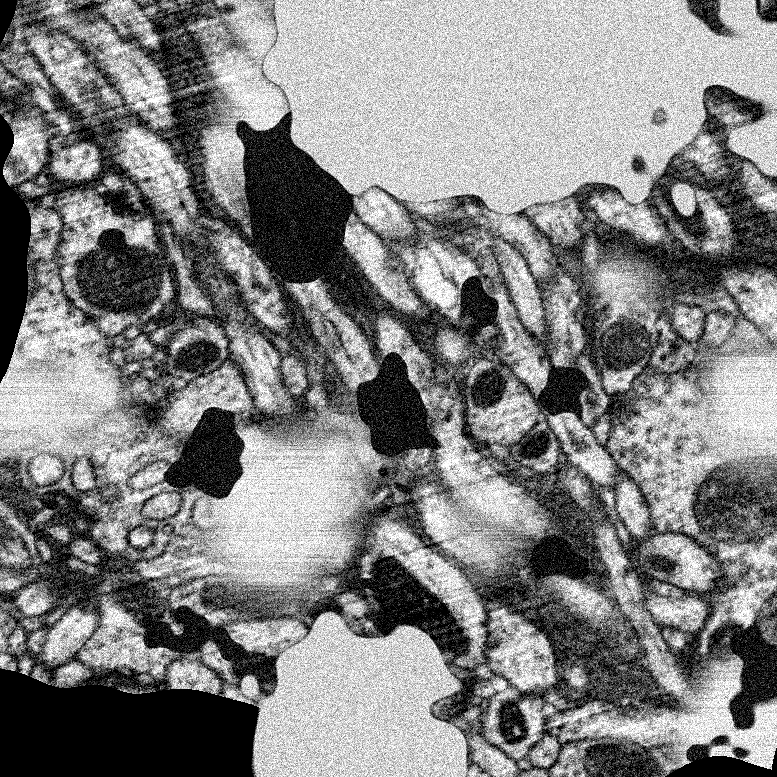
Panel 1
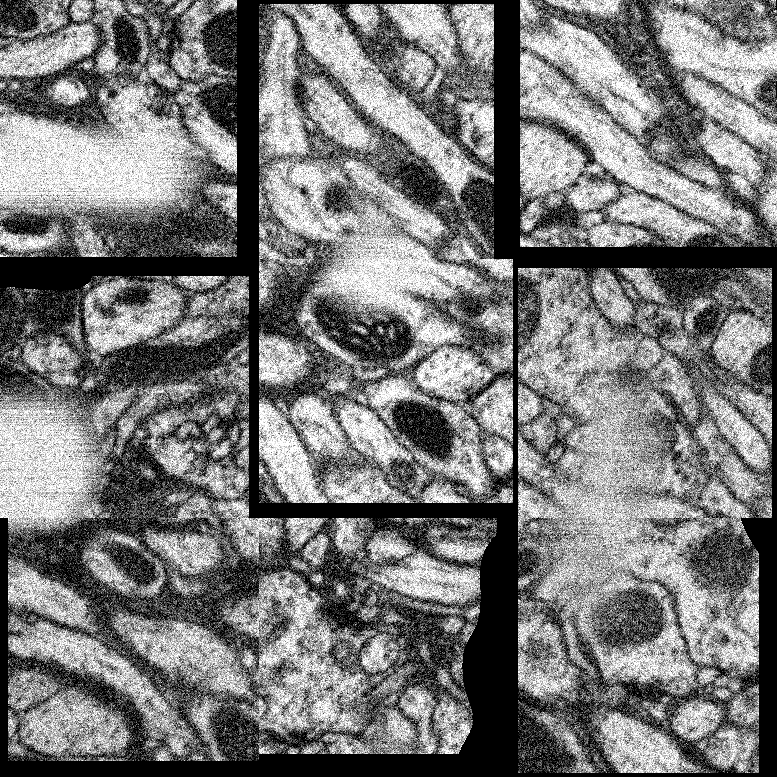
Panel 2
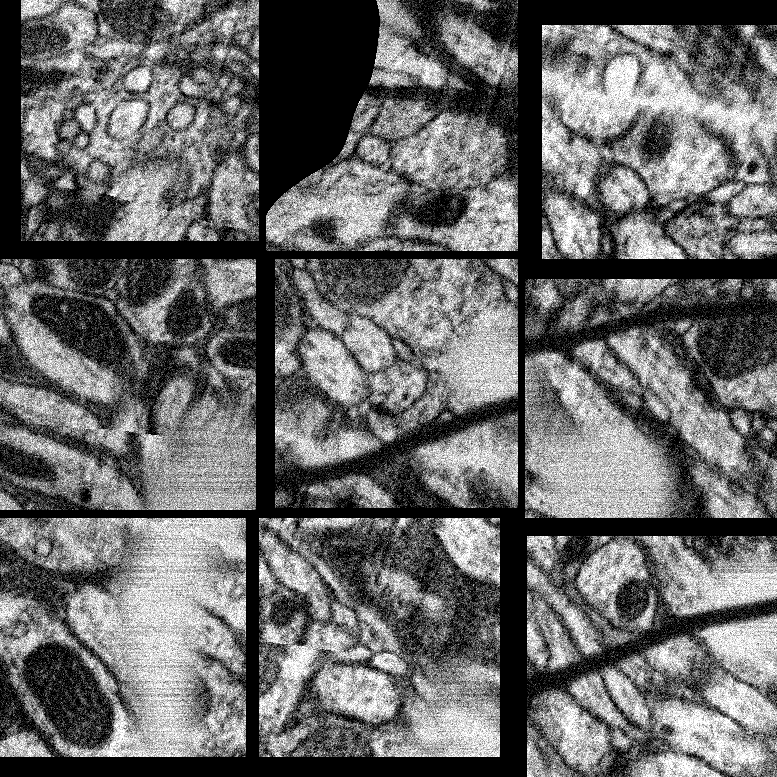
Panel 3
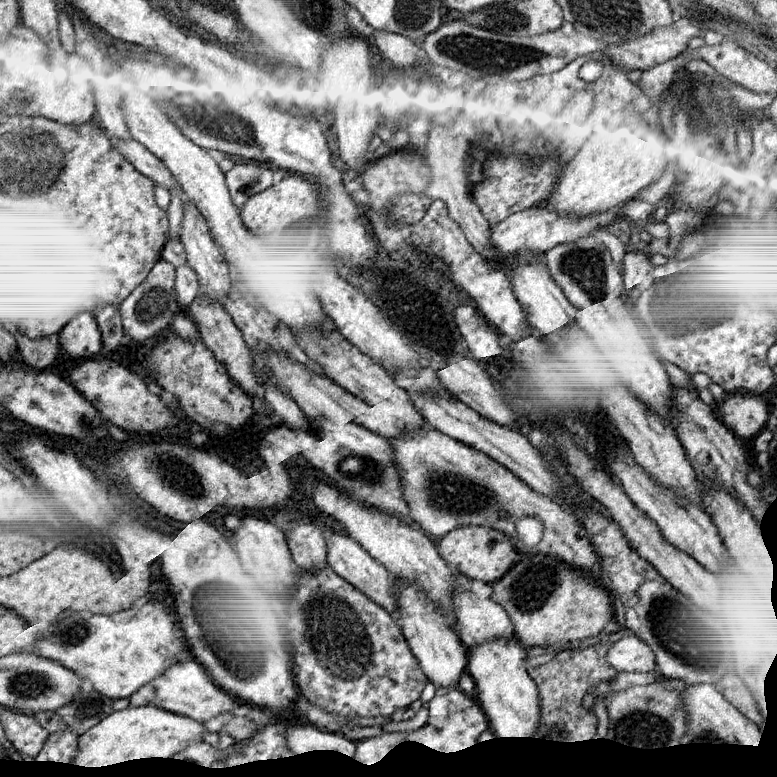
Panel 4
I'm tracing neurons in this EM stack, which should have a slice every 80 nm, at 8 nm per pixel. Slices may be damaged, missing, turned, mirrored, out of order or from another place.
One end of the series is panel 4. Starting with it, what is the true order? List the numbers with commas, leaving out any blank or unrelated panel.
4, 3, 1, 2

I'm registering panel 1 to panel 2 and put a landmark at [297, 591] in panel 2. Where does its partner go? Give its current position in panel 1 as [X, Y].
[111, 550]

